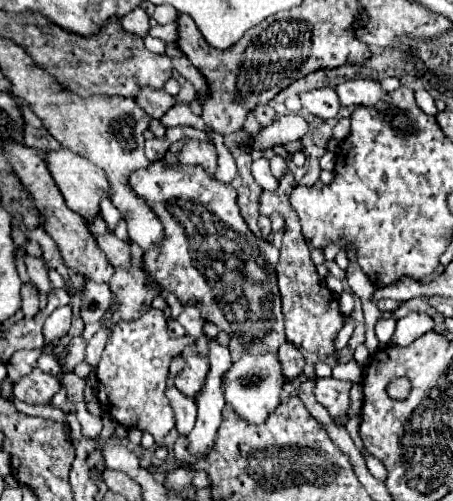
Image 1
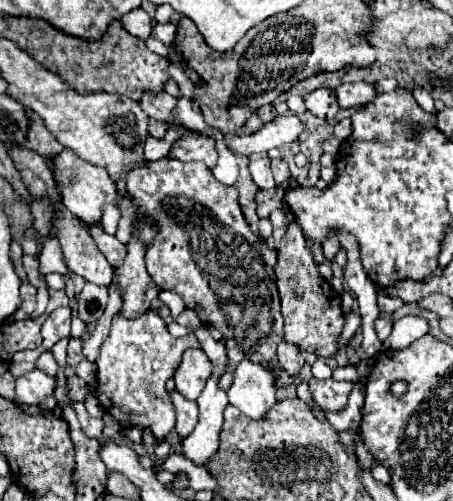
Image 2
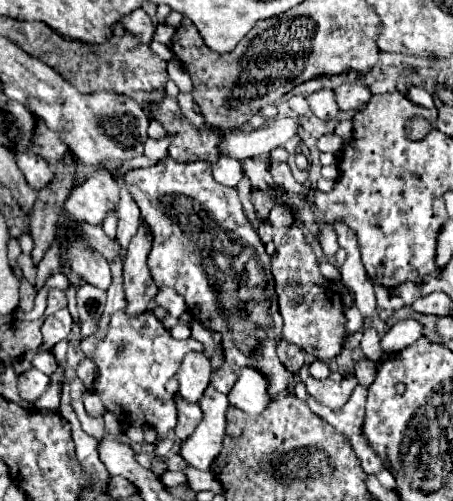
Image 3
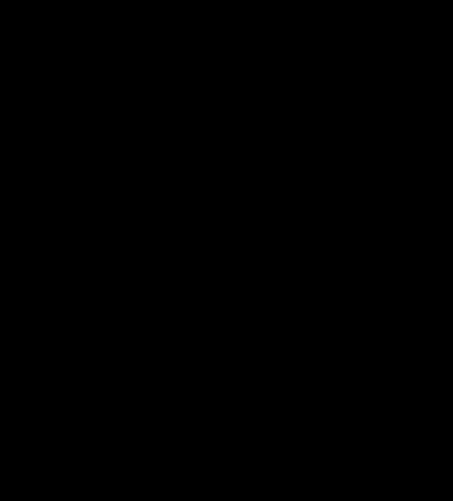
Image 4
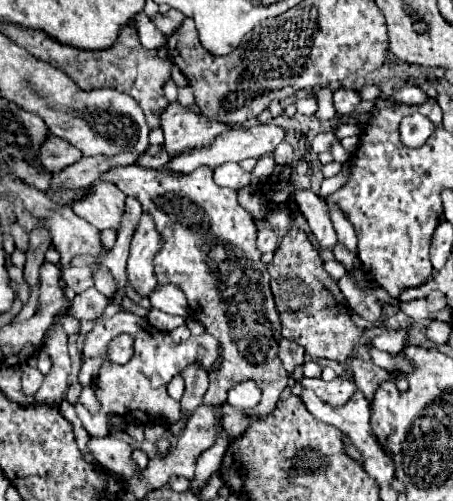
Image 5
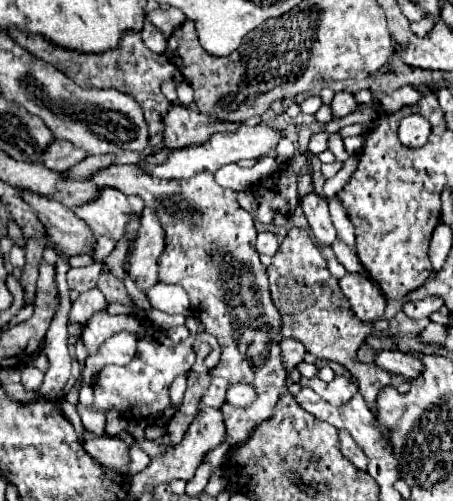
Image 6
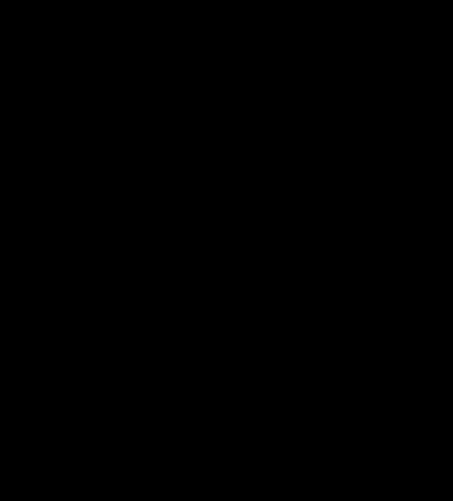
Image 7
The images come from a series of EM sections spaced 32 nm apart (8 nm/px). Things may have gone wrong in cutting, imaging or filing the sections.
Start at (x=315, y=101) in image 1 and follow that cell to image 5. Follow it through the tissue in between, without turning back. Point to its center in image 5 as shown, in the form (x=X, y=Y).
(x=325, y=98)

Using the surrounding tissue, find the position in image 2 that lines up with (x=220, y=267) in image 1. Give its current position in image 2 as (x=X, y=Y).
(x=220, y=267)

